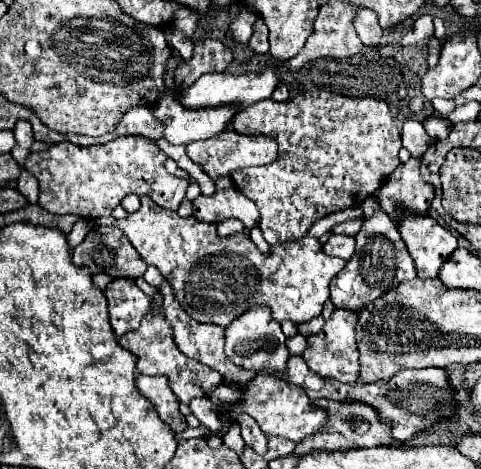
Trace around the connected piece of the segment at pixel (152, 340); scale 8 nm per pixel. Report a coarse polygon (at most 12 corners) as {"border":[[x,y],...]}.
{"border":[[162,308],[118,338],[138,372],[166,376],[182,404],[208,398],[224,380],[190,360]]}

